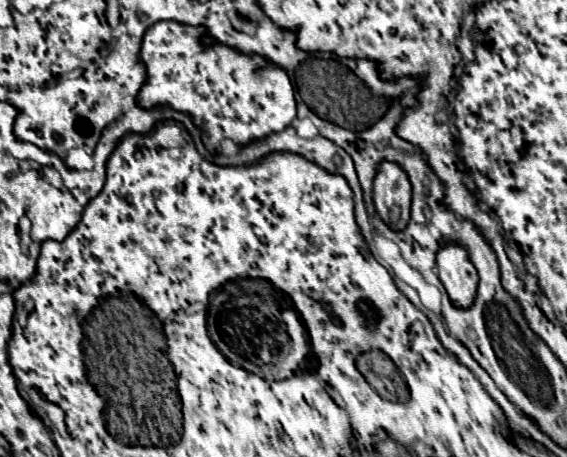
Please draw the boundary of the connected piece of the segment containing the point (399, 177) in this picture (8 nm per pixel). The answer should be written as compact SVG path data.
M382 161L374 177L374 205L382 221L402 231L410 219L412 185L406 171L394 161Z

